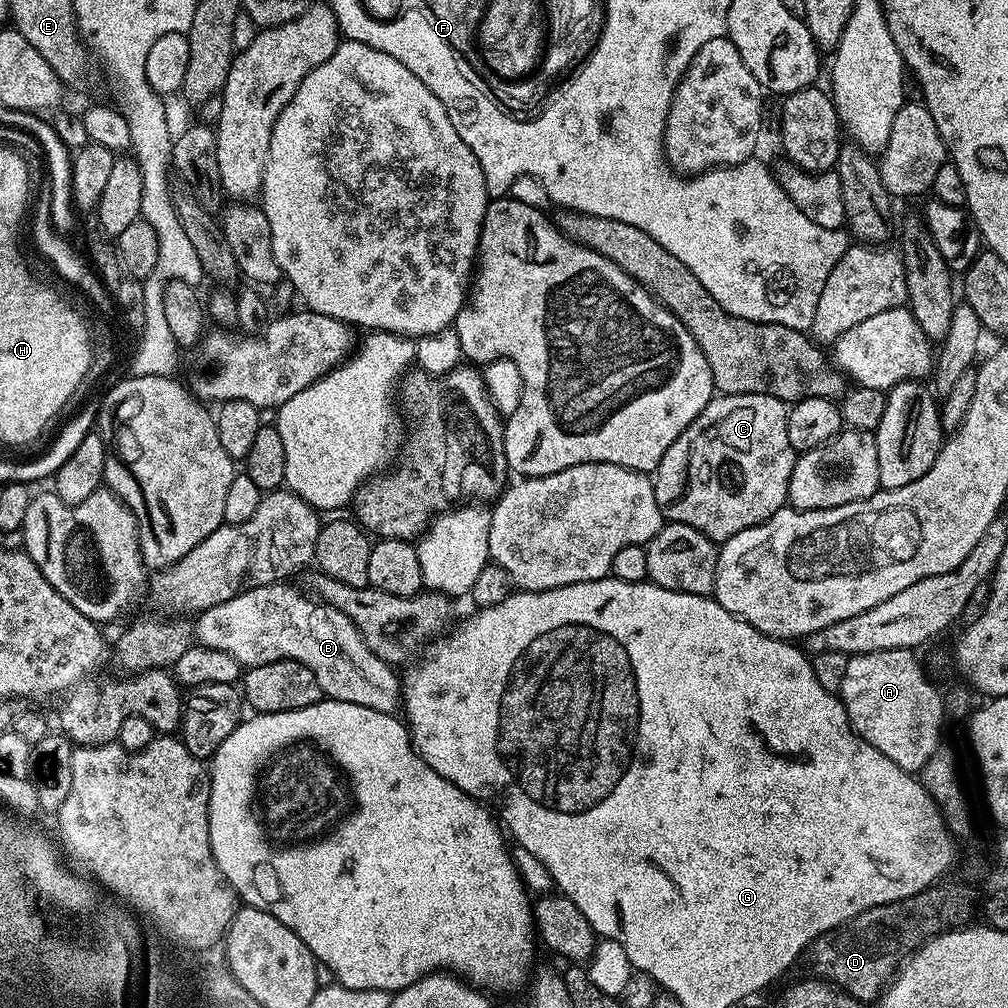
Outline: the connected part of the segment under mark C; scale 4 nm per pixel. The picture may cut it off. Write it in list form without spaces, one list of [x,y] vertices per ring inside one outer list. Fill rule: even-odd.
[[[720,394],[713,398],[704,407],[702,414],[698,414],[698,418],[694,418],[694,422],[690,422],[690,426],[686,426],[686,430],[672,443],[670,450],[666,450],[666,454],[662,454],[660,464],[654,473],[652,481],[654,494],[665,521],[694,526],[694,530],[706,534],[714,542],[723,542],[750,526],[758,526],[780,508],[785,507],[788,498],[788,487],[790,486],[790,474],[794,470],[798,455],[790,446],[790,438],[788,437],[788,409],[789,405],[785,401],[774,398],[770,394],[742,394],[741,396]]]

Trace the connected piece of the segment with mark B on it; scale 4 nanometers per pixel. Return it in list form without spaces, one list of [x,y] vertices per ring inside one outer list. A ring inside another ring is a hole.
[[[291,583],[267,584],[246,590],[218,606],[210,606],[205,612],[199,613],[194,620],[194,640],[201,648],[222,650],[230,654],[245,669],[254,666],[266,666],[279,660],[302,662],[318,678],[321,693],[329,700],[354,702],[358,706],[366,706],[370,710],[395,713],[402,704],[402,680],[395,676],[393,665],[386,663],[358,634],[354,622],[342,614],[334,606],[325,604],[319,598],[313,598],[307,591],[299,592],[291,588]]]

